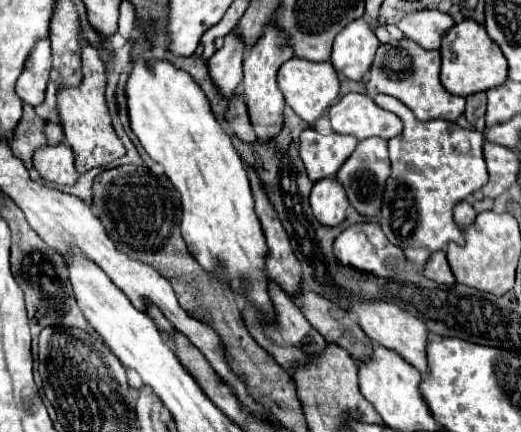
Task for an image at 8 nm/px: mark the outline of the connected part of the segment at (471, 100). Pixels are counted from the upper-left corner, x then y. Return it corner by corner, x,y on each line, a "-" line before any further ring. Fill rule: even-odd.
483,92
473,94
473,96
467,96
467,106
465,106
467,122
471,126
475,126
475,120
485,114
485,108
487,108
487,96

